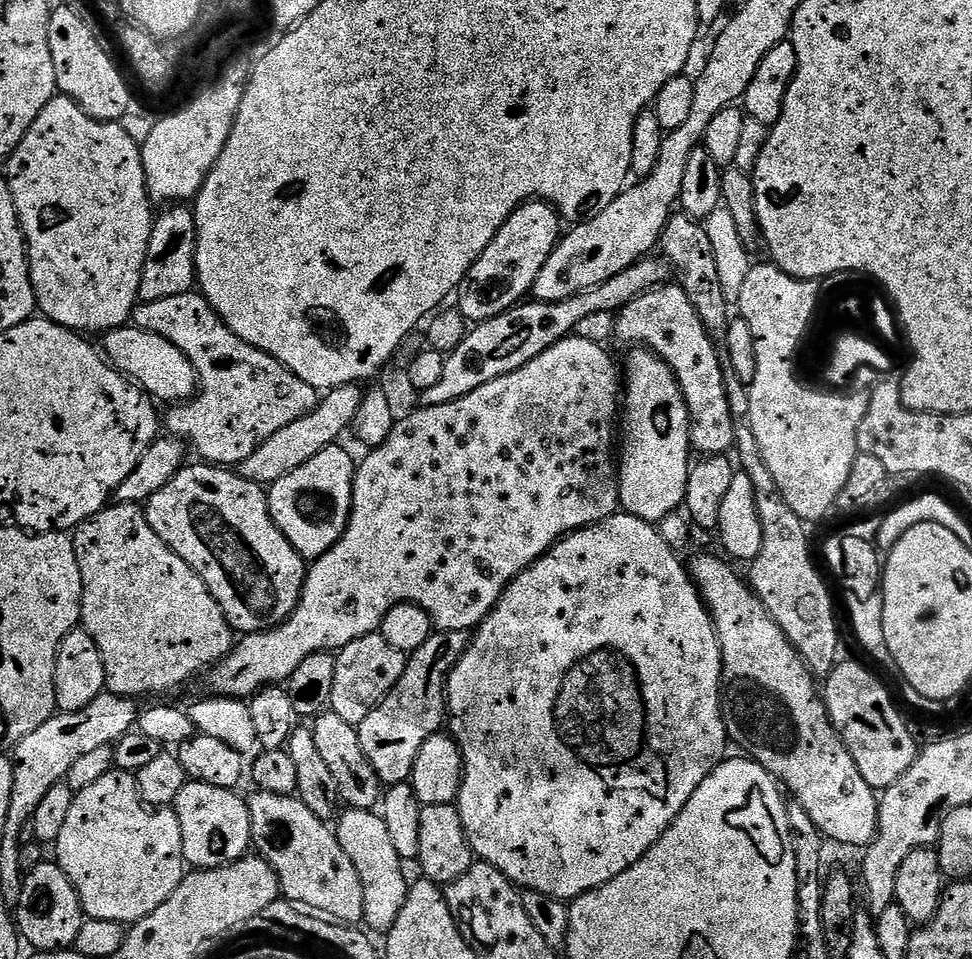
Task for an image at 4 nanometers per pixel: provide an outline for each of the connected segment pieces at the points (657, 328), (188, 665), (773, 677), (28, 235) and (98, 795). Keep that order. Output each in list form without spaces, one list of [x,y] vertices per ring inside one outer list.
[[[673,286],[636,296],[615,320],[616,332],[622,339],[632,344],[645,344],[648,347],[645,349],[659,356],[676,375],[680,393],[688,403],[691,447],[708,456],[731,453],[736,442],[738,423],[732,417],[732,404],[728,401],[728,388],[724,385],[726,364],[721,349],[710,338],[698,310],[683,289]]]
[[[113,503],[106,506],[75,529],[74,543],[84,583],[84,597],[80,603],[82,628],[96,639],[106,666],[109,693],[139,698],[147,692],[168,692],[186,683],[195,672],[203,673],[220,663],[232,651],[234,628],[225,609],[204,577],[154,534],[141,505]]]
[[[704,556],[696,565],[691,565],[690,575],[700,589],[720,635],[720,653],[724,663],[722,703],[729,741],[735,747],[737,744],[744,751],[741,753],[755,760],[800,799],[799,811],[810,814],[821,836],[829,841],[837,840],[840,844],[853,844],[857,850],[871,844],[879,825],[878,796],[866,778],[862,778],[850,750],[836,733],[817,677],[796,653],[796,648],[788,641],[776,619],[764,609],[760,597],[745,581],[744,584],[740,581],[739,574],[730,565],[723,564],[716,556]]]
[[[57,94],[42,110],[42,114],[38,114],[38,118],[34,118],[34,126],[30,126],[30,130],[26,130],[26,138],[22,138],[22,142],[6,161],[8,185],[12,191],[16,213],[20,219],[20,229],[24,232],[24,242],[28,246],[28,269],[36,291],[36,307],[47,319],[72,332],[107,334],[115,331],[116,328],[123,328],[131,321],[132,313],[136,311],[136,305],[140,300],[142,270],[146,262],[154,223],[154,211],[152,212],[154,201],[148,195],[141,145],[134,138],[130,138],[128,131],[129,129],[123,123],[95,120],[93,116],[88,116],[75,100],[71,100],[69,96],[63,94]]]
[[[105,770],[98,779],[90,782],[90,786],[86,786],[81,792],[75,793],[72,797],[72,805],[66,822],[63,823],[62,832],[58,835],[54,843],[55,863],[60,865],[61,870],[66,874],[66,878],[72,883],[75,895],[80,895],[80,900],[84,903],[84,916],[94,920],[109,920],[110,922],[118,922],[125,926],[131,926],[137,920],[146,918],[154,910],[158,910],[158,906],[162,906],[162,902],[166,902],[166,898],[170,898],[170,894],[184,880],[186,875],[186,861],[184,859],[184,851],[182,850],[182,826],[178,826],[178,818],[176,817],[175,807],[165,806],[162,808],[154,808],[147,804],[140,797],[140,787],[136,781],[135,775],[130,772],[121,772],[119,770]]]

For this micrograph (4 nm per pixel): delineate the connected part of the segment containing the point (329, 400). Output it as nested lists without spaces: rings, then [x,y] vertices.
[[[346,384],[342,388],[333,388],[321,399],[320,405],[309,412],[307,416],[290,422],[290,426],[282,426],[278,434],[266,438],[239,465],[238,471],[241,476],[261,486],[270,486],[278,478],[290,474],[290,470],[298,470],[302,462],[310,462],[318,450],[326,450],[326,446],[337,443],[344,431],[351,429],[356,423],[357,416],[364,406],[365,393],[354,384]]]

